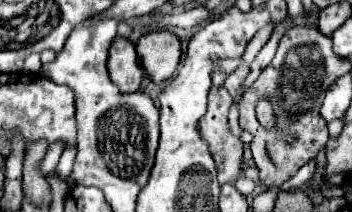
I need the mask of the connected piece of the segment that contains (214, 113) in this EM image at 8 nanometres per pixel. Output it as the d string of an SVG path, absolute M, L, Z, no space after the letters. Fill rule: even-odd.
M213 86L209 92L209 108L199 120L199 130L209 142L209 152L217 164L217 176L221 184L233 182L239 176L243 160L243 142L231 134L227 122L231 102L233 100L225 88Z

